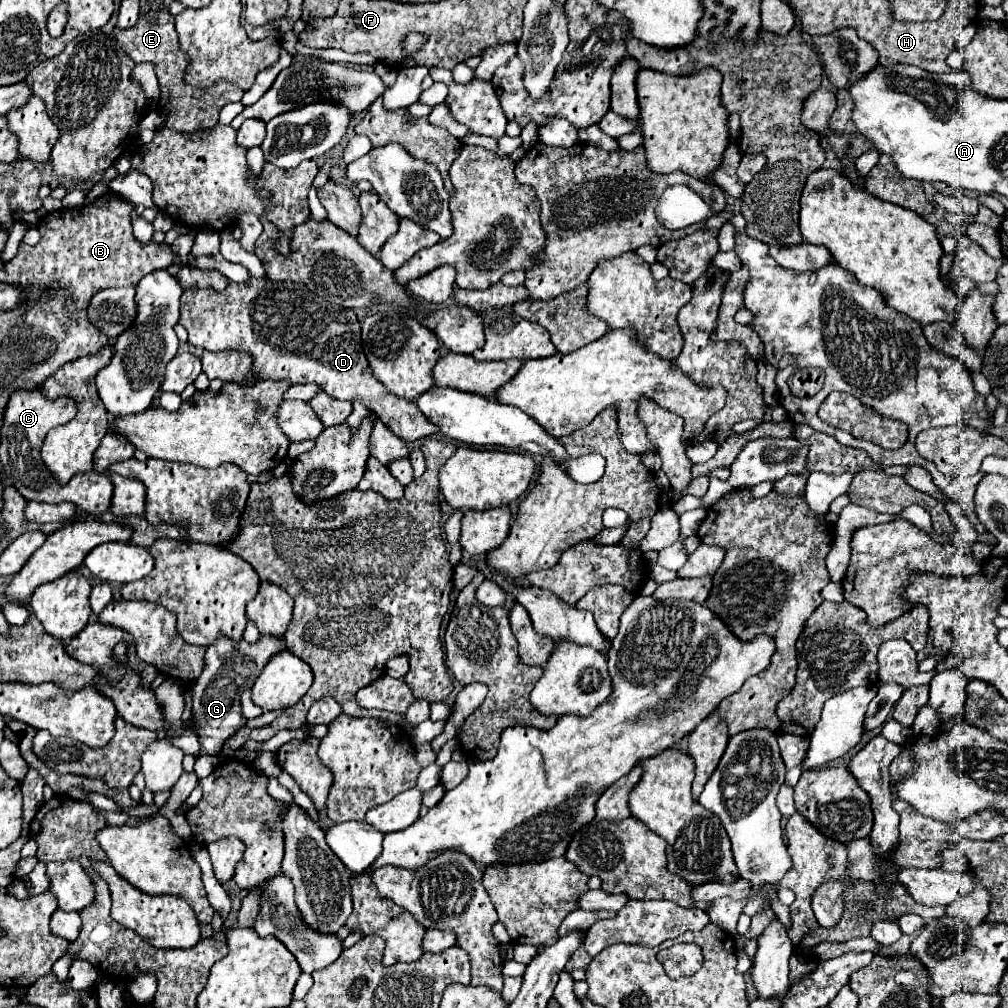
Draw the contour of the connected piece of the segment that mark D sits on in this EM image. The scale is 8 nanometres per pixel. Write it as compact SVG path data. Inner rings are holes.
M251 278L249 282L241 282L241 284L229 282L227 288L225 288L223 292L217 292L217 290L213 290L213 288L187 288L187 290L183 292L183 296L181 296L179 324L187 330L187 334L189 334L189 344L195 346L195 348L203 348L203 350L209 350L209 352L221 352L221 350L227 350L227 348L251 352L251 354L255 356L255 366L253 366L253 376L255 376L255 380L289 380L289 382L293 382L293 384L315 382L315 384L319 384L319 386L321 386L331 398L335 398L335 400L355 400L355 398L361 398L361 402L363 402L371 412L375 412L377 418L379 418L391 432L395 432L399 438L403 438L403 440L407 440L407 442L415 442L415 440L419 440L419 438L425 438L425 436L435 434L435 424L423 420L423 414L421 414L421 410L417 408L417 404L415 404L414 401L403 400L403 398L399 398L399 396L395 396L395 394L385 392L383 384L373 376L373 372L371 372L371 368L369 368L369 364L367 364L363 346L361 346L361 324L359 324L355 312L353 312L351 308L335 306L335 304L329 304L329 302L321 300L315 292L307 290L303 284L295 284L295 282L273 282L273 280L269 280L269 278L259 278L259 280L257 280L257 278Z

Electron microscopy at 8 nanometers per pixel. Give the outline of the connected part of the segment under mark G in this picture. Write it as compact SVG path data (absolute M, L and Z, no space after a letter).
M219 636L215 644L211 644L205 652L205 670L203 674L195 680L195 686L191 688L193 692L193 714L195 714L195 724L199 726L197 736L201 742L201 754L209 756L221 756L221 748L225 740L229 740L239 728L245 726L245 718L241 714L239 698L241 692L249 690L265 664L285 648L283 638L277 636L261 636L257 642L247 642L247 640L231 640L227 636Z

